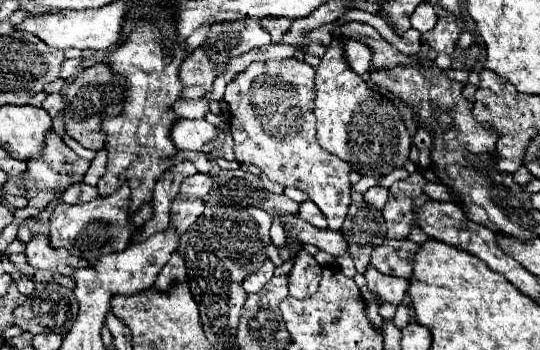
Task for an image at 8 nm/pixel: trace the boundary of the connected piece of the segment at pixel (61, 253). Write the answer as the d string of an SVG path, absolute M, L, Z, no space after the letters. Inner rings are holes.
M44 234L32 236L26 244L26 258L32 268L58 272L64 276L72 276L74 268L88 266L86 260L72 256L66 248L52 248L52 244L48 244L48 236Z

